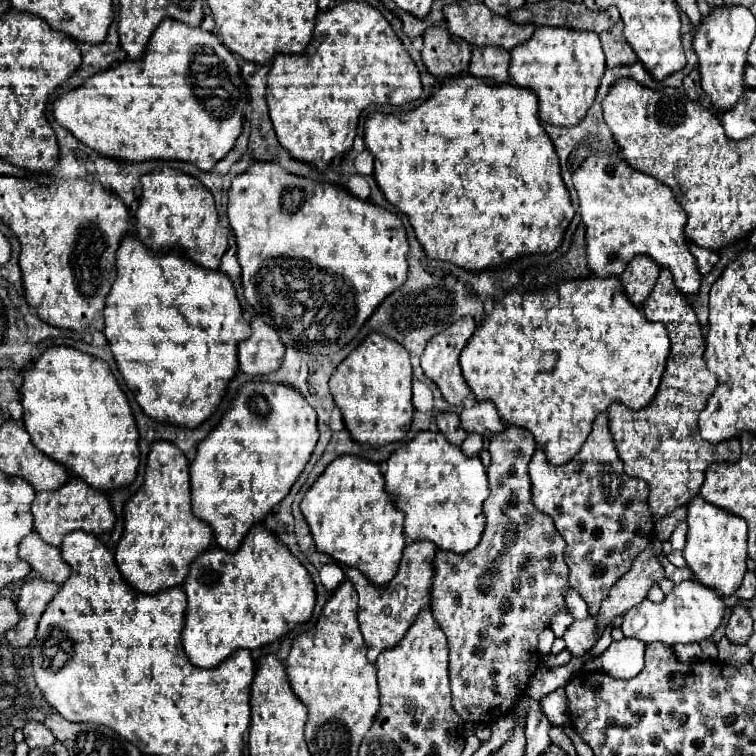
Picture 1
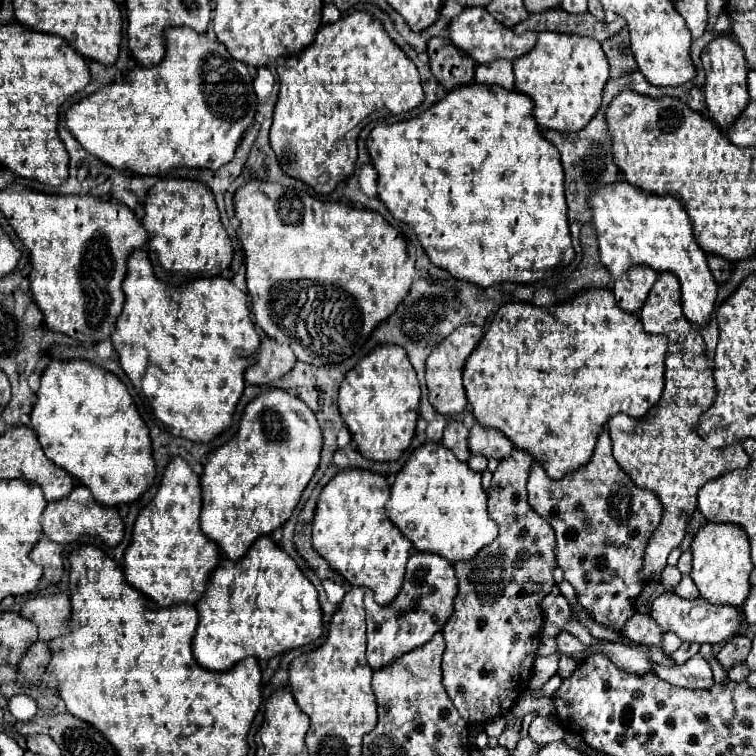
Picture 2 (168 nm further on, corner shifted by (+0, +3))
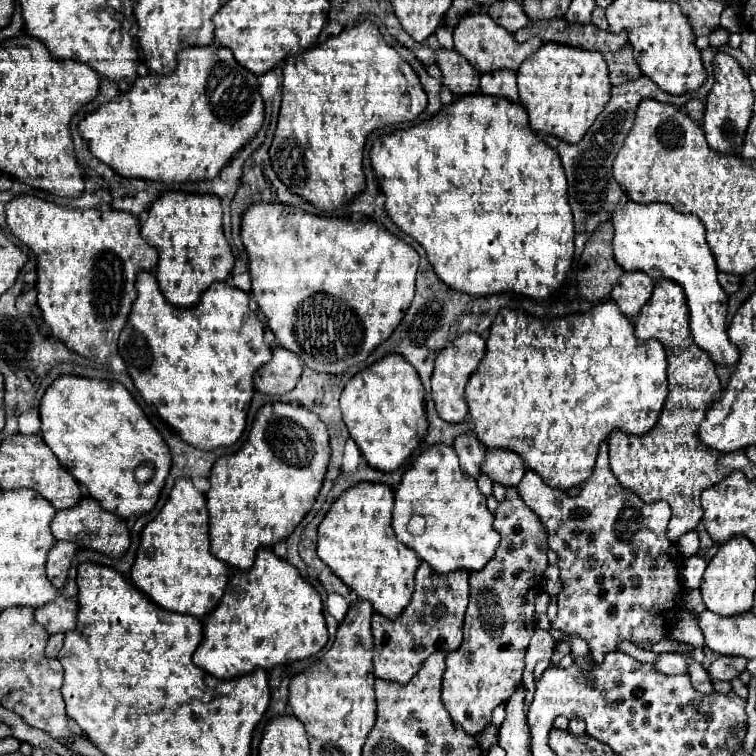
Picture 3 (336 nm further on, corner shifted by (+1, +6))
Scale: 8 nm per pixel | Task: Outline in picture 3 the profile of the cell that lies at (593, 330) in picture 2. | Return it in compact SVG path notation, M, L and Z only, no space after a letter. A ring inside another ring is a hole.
M608 300L608 302L600 302L596 304L590 312L584 314L574 314L574 316L566 316L566 318L558 318L558 320L534 320L522 312L514 312L510 308L502 308L490 328L490 336L486 342L486 354L484 360L480 362L478 370L470 376L468 386L466 386L466 402L468 402L468 414L470 420L474 424L474 432L476 438L486 446L486 448L502 448L502 450L510 450L516 452L524 464L528 468L532 468L536 474L542 476L542 480L550 486L550 488L560 488L560 490L568 490L568 488L576 488L580 484L584 484L594 470L596 464L596 454L598 454L598 446L600 442L608 440L608 436L614 430L620 430L624 434L632 434L632 436L642 436L646 432L650 432L662 412L666 394L668 394L668 382L666 382L666 352L664 346L658 340L644 340L640 342L634 336L634 326L630 324L630 320L618 310L618 306Z

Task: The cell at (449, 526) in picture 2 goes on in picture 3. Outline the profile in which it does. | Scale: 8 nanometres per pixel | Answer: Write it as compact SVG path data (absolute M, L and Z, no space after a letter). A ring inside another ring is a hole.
M436 444L436 446L430 446L426 452L422 452L412 464L412 468L406 470L394 494L396 494L396 504L394 504L392 526L394 526L396 538L408 548L412 548L420 556L420 560L424 560L434 572L438 574L450 574L456 570L478 572L486 566L488 560L494 558L494 552L500 544L500 534L492 526L494 514L488 510L486 496L478 490L476 480L464 476L464 472L460 470L454 448Z

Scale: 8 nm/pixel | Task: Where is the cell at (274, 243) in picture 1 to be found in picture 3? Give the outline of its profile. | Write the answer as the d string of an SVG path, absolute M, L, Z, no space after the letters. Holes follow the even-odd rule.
M254 204L252 208L248 208L248 212L244 212L242 242L244 242L244 248L248 252L248 268L250 268L250 276L252 276L252 292L250 294L258 302L262 314L266 316L268 328L274 332L280 346L284 346L286 350L292 350L296 356L302 358L302 362L308 368L312 368L316 372L344 374L350 366L364 362L370 356L370 352L376 346L380 346L384 340L388 340L390 334L398 328L398 324L402 322L402 318L404 318L404 314L410 308L410 302L414 298L414 280L416 280L416 272L418 272L418 252L412 246L408 246L404 240L400 240L398 236L388 232L382 224L372 222L372 220L354 222L354 220L344 220L344 218L324 218L324 216L306 214L302 210L296 210L296 208L288 208L288 206Z

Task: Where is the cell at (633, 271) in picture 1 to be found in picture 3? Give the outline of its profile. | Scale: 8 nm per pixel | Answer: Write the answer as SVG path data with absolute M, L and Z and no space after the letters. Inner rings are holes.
M624 272L616 288L612 290L612 300L618 304L620 312L634 318L642 306L650 300L654 290L654 280L642 272Z

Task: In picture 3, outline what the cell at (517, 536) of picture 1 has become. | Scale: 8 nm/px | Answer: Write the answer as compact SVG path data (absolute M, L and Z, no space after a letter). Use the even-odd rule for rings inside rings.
M516 488L506 490L506 500L498 504L494 528L498 528L502 542L496 550L494 560L490 560L480 572L470 574L470 604L466 610L464 640L456 652L446 654L446 672L444 672L444 682L442 682L442 702L452 722L472 736L480 734L490 724L492 710L498 704L508 702L516 684L522 678L524 654L526 654L528 642L536 628L534 602L536 602L536 596L542 592L542 586L540 586L542 574L548 564L546 554L540 550L540 546L546 544L544 528L540 520L536 520L536 514L526 508L524 500L520 500L520 494L516 492Z

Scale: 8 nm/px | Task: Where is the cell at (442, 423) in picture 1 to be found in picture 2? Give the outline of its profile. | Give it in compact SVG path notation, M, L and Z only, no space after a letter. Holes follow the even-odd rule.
M451 419L443 431L443 445L455 453L457 459L467 461L469 459L469 447L467 447L467 433L469 429L461 423Z

